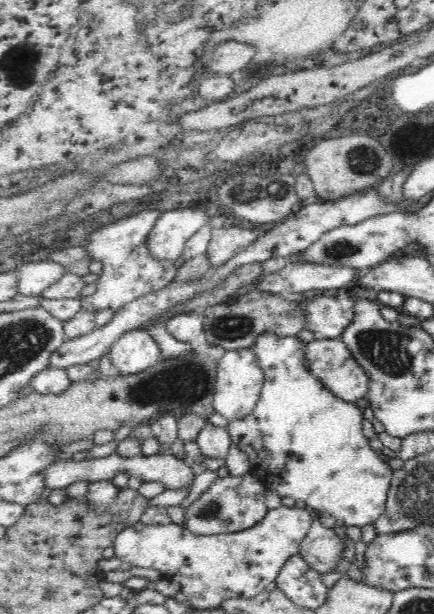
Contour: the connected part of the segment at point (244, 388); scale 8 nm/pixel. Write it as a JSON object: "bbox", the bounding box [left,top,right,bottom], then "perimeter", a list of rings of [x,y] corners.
{"bbox":[212,347,264,422],"perimeter":[[[252,347],[226,351],[221,359],[217,360],[217,385],[212,398],[215,412],[229,422],[245,418],[254,410],[263,386],[264,373]]]}

